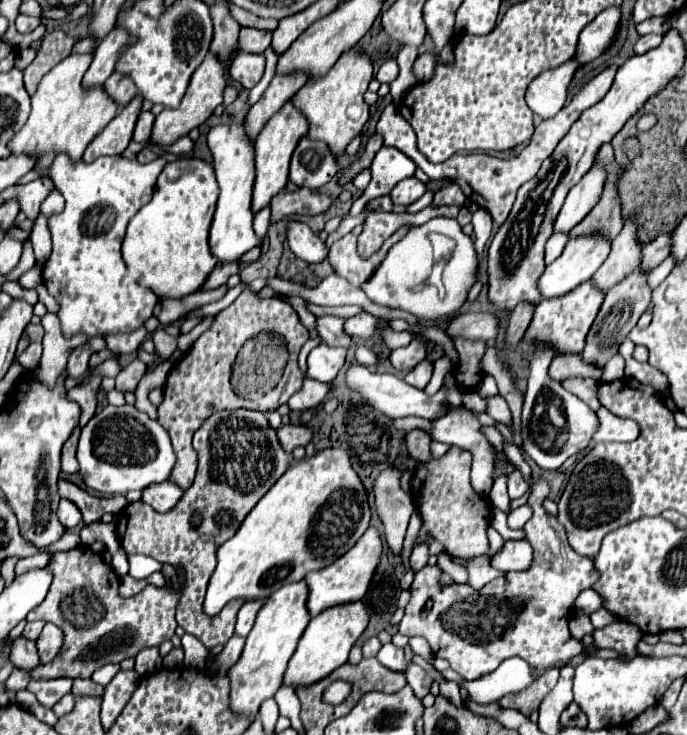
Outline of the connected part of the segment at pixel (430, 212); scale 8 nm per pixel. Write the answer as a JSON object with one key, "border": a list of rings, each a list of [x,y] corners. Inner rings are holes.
{"border":[[[426,207],[420,213],[408,215],[408,213],[368,213],[364,221],[364,231],[358,237],[358,251],[362,257],[370,257],[380,249],[380,245],[400,227],[418,227],[434,217],[456,217],[460,207]]]}

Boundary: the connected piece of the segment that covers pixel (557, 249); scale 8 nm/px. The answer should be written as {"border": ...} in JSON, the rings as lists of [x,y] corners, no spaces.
{"border":[[[554,233],[548,239],[548,245],[546,245],[546,265],[550,265],[552,261],[556,261],[562,255],[568,239],[570,239],[570,233]]]}

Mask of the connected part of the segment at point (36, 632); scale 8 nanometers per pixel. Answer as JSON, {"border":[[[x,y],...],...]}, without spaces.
{"border":[[[34,621],[34,623],[26,623],[26,627],[24,627],[24,633],[22,633],[22,637],[30,639],[30,641],[36,641],[36,639],[40,637],[40,631],[42,631],[42,627],[44,627],[44,621]]]}

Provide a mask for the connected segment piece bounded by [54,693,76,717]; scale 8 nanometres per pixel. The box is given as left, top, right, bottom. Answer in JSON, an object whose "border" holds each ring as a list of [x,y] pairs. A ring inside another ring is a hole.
{"border":[[[68,693],[60,703],[56,703],[56,707],[54,707],[54,713],[58,715],[58,717],[64,717],[64,715],[68,715],[72,709],[74,709],[74,695],[72,693]]]}

